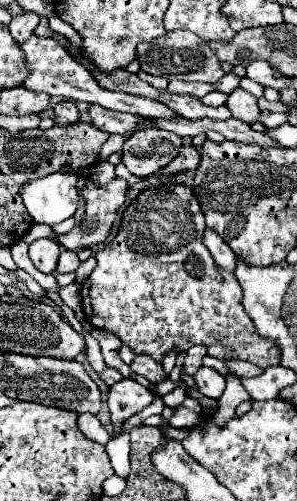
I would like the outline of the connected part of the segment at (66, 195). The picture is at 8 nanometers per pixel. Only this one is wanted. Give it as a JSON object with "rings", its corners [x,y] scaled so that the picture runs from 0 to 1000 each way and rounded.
{"rings":[[[310,335],[263,343],[189,343],[88,363],[67,379],[67,391],[108,439],[182,451],[222,435],[242,435],[263,415],[256,363],[283,347],[303,347],[303,339]]]}

